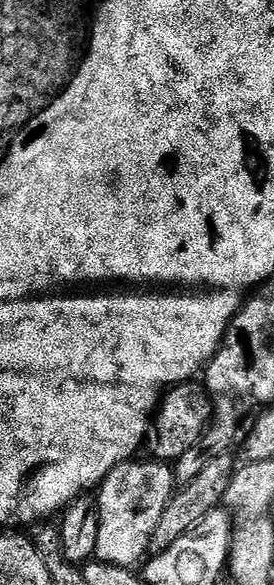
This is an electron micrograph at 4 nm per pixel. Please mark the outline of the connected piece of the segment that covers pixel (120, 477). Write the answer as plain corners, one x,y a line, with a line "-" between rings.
131,459
117,465
106,476
106,480
102,482
96,493
98,514
100,515
100,535
96,535
94,556
104,563
112,563
123,567
137,566
137,561
140,560
139,562
141,562
147,556
150,540
156,531
156,523
160,523
160,515
164,515
164,507
168,507
171,497
176,492
174,470
167,462
153,459
138,460

